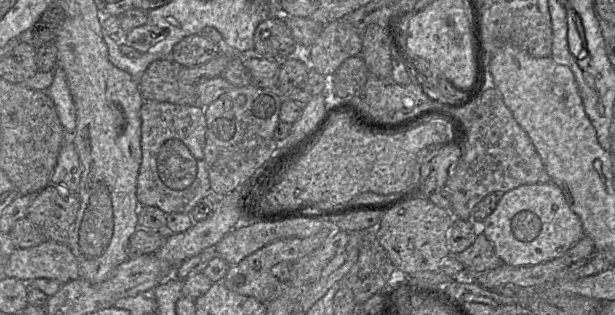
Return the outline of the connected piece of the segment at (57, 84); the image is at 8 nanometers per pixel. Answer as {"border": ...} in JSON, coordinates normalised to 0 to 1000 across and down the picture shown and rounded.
{"border":[[[91,210],[86,229],[86,260],[75,292],[89,333],[98,390],[107,429],[115,435],[124,403],[122,330],[102,219]]]}

